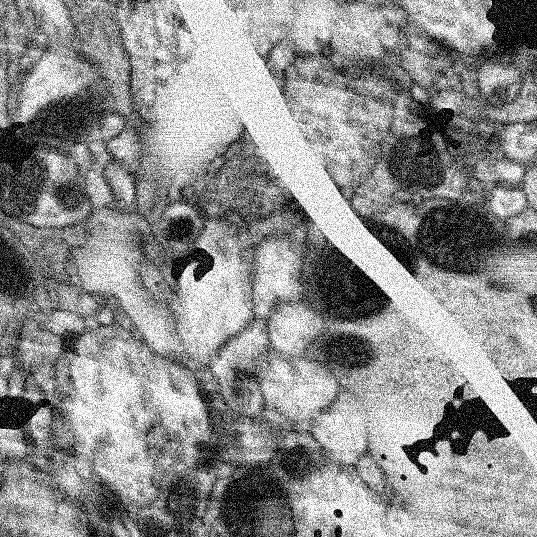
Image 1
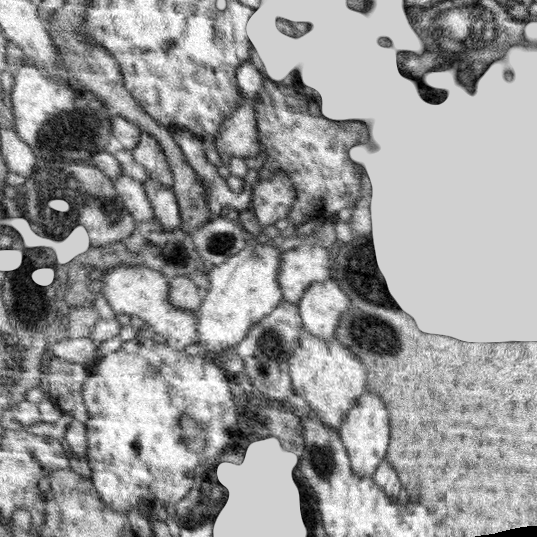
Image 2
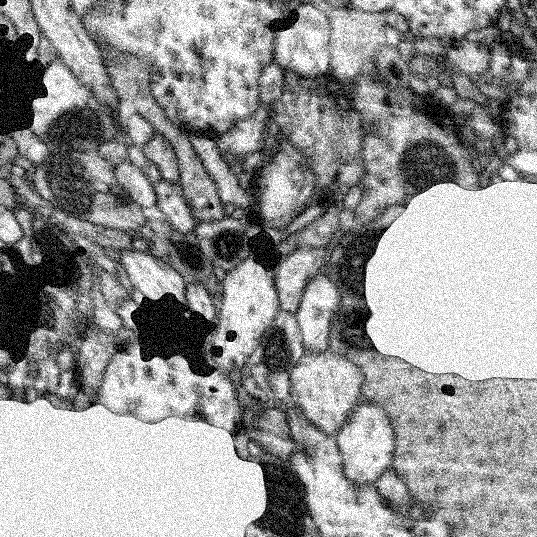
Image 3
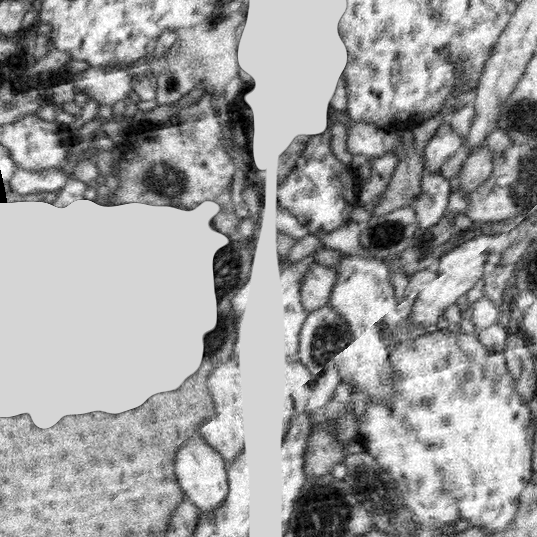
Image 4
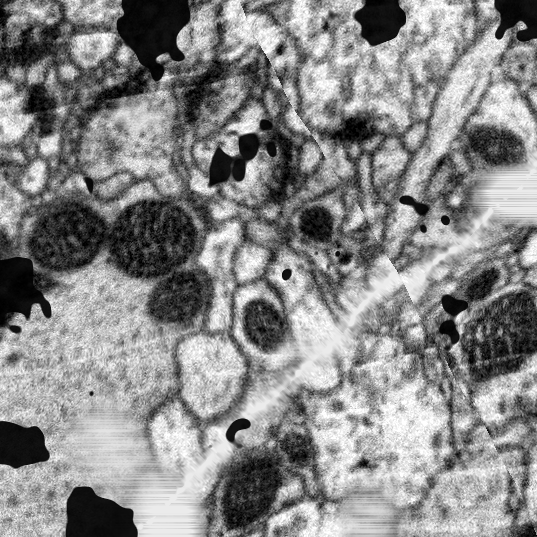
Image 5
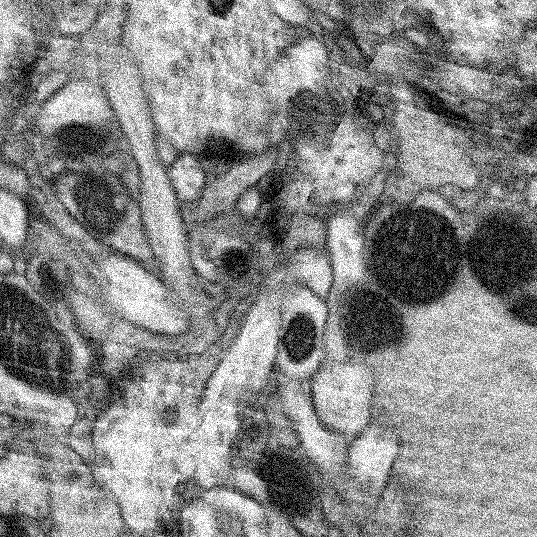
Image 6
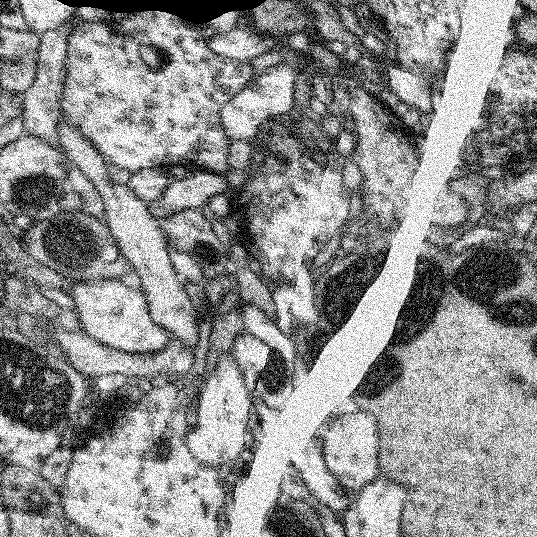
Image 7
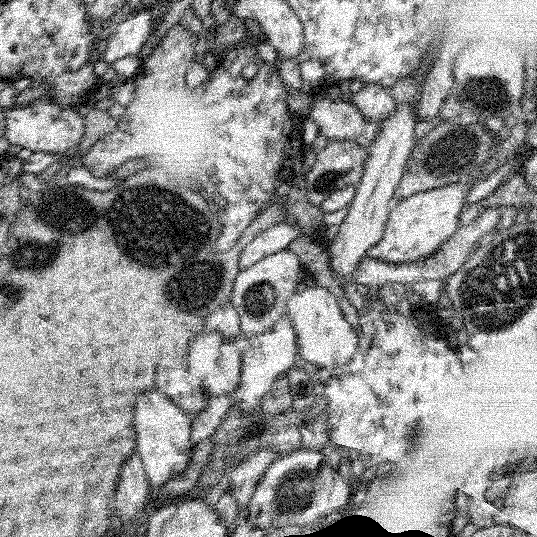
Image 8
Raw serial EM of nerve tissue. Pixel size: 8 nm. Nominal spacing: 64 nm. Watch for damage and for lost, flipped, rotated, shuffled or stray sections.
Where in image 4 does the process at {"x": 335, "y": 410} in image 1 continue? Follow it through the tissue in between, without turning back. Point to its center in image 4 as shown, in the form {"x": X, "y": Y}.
{"x": 201, "y": 473}

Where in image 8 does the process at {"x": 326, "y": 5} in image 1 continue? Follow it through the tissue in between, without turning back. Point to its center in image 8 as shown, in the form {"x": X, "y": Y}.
{"x": 284, "y": 33}

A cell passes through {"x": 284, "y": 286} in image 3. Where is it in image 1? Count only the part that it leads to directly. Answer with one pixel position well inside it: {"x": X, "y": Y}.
{"x": 279, "y": 267}

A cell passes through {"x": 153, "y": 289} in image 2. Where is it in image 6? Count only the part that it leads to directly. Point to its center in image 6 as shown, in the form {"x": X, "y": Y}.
{"x": 133, "y": 290}

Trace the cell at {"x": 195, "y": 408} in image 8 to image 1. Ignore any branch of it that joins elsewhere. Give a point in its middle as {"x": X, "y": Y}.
{"x": 301, "y": 386}

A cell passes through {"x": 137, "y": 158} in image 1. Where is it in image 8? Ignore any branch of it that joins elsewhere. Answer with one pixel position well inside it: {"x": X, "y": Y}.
{"x": 374, "y": 103}

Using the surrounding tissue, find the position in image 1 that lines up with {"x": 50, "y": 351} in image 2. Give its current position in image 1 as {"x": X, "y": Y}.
{"x": 31, "y": 317}

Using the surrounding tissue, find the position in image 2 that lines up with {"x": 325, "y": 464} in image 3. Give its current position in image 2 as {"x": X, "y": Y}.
{"x": 334, "y": 469}

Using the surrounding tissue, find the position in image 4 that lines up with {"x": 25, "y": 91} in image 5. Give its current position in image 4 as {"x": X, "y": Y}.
{"x": 54, "y": 129}

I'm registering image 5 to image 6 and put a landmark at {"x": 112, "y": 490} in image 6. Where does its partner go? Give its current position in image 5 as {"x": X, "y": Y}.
{"x": 438, "y": 470}

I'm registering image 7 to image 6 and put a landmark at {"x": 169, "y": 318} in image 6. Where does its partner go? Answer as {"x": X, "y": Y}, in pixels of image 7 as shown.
{"x": 155, "y": 332}

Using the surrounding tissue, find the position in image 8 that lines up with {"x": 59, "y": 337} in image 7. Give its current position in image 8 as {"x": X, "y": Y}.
{"x": 473, "y": 234}

